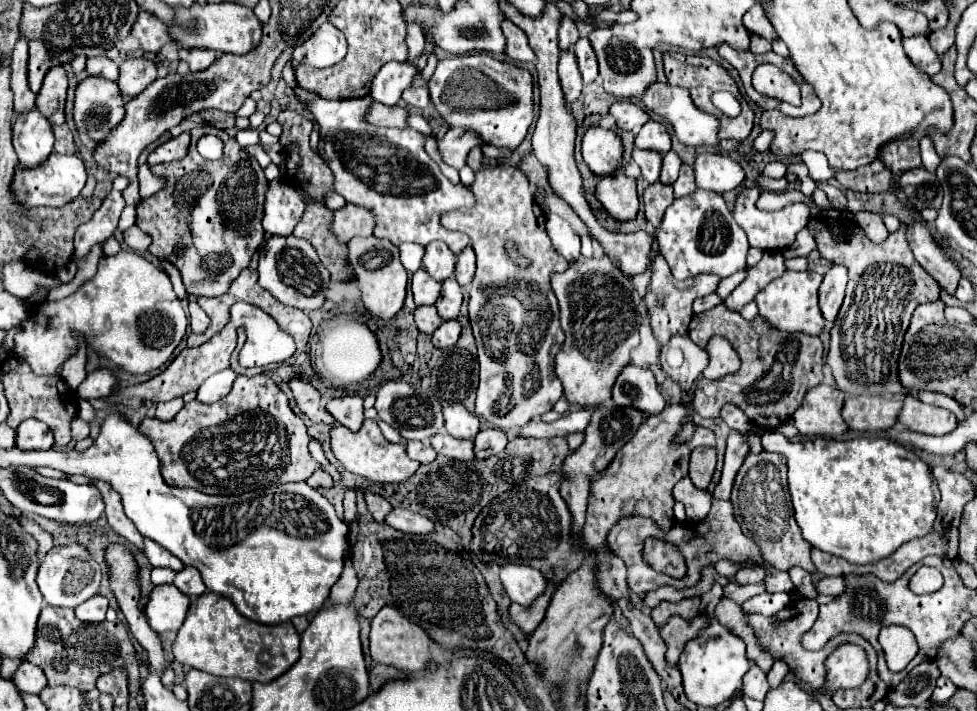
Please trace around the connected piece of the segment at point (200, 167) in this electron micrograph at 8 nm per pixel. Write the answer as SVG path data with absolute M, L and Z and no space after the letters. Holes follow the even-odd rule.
M198 126L190 134L192 142L182 160L150 166L152 172L166 176L168 182L164 190L138 202L136 226L152 238L148 252L166 258L180 270L184 288L190 296L220 296L250 264L262 244L264 196L268 192L268 182L258 160L224 130ZM204 134L222 138L224 156L220 160L204 160L196 152L196 142Z

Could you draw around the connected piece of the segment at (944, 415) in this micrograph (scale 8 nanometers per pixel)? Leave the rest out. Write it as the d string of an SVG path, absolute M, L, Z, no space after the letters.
M914 394L906 396L898 422L904 424L912 432L922 432L922 434L932 434L932 436L948 434L958 424L958 420L952 412L924 404Z

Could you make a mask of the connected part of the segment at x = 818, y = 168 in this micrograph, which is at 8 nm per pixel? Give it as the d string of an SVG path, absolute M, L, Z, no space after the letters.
M802 152L800 158L804 160L804 164L808 166L810 170L810 176L816 180L816 182L826 182L830 180L830 166L826 162L826 156L822 152Z

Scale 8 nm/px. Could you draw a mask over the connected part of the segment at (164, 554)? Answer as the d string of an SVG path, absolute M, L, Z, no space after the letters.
M144 540L144 546L146 546L146 558L150 560L152 566L164 566L164 568L172 568L172 570L182 570L184 564L172 556L168 550L164 550L160 544L152 542L152 540Z

